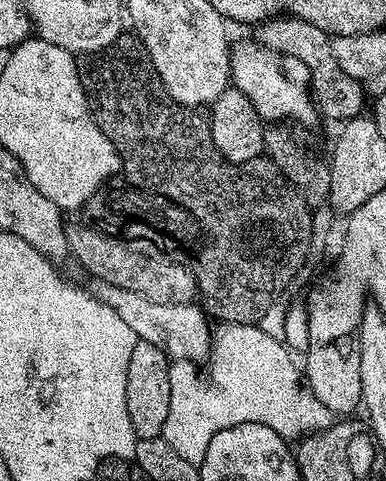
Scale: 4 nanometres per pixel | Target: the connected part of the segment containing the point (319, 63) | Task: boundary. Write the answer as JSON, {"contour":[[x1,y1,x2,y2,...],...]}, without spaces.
{"contour":[[277,16,268,18,259,23,258,41,266,48,270,48,279,54,294,56,294,60,302,60,308,69,308,80,312,91,312,100,316,104,316,109,321,115,328,118,340,118,347,120,356,118,364,110,364,90,366,94,365,83,359,82,354,76,346,76,332,55,332,38,322,28,314,28,301,18,291,16]]}

